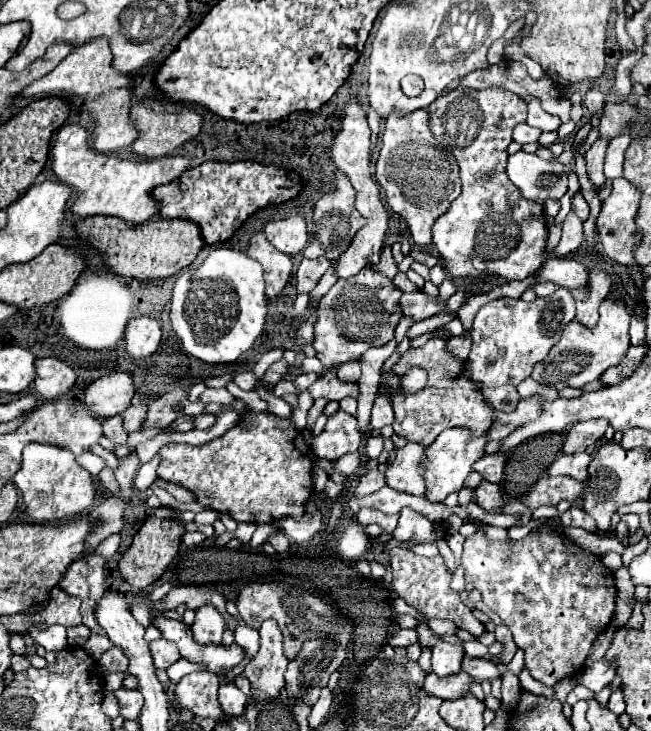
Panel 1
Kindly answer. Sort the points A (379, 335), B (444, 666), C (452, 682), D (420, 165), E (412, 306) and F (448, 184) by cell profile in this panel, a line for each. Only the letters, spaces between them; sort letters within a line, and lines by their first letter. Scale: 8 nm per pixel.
A
B
C
D F
E

